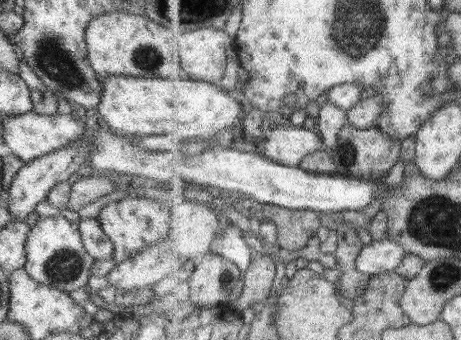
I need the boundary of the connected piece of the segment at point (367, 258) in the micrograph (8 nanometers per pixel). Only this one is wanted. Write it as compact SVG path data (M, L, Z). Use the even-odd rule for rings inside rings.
M377 239L366 246L358 257L358 268L368 274L395 271L410 252L394 239Z

